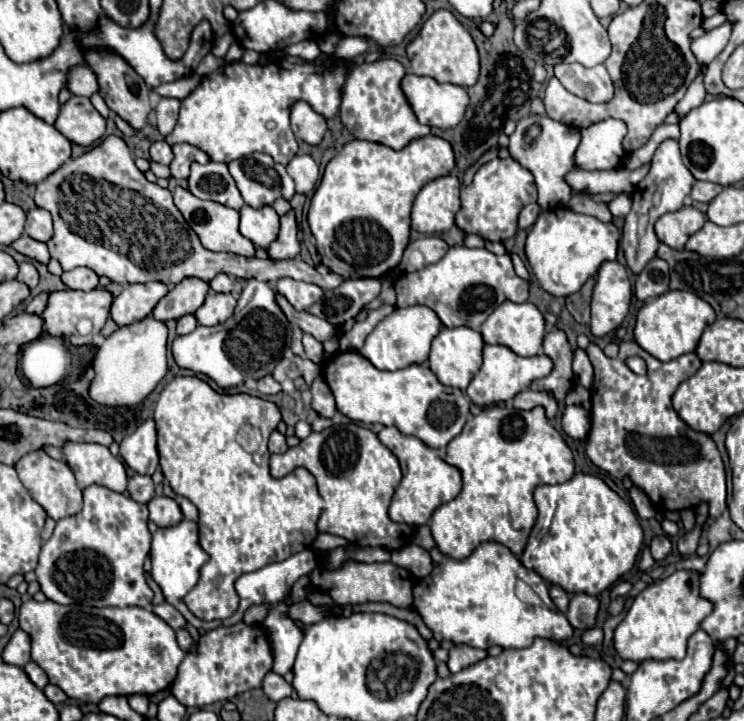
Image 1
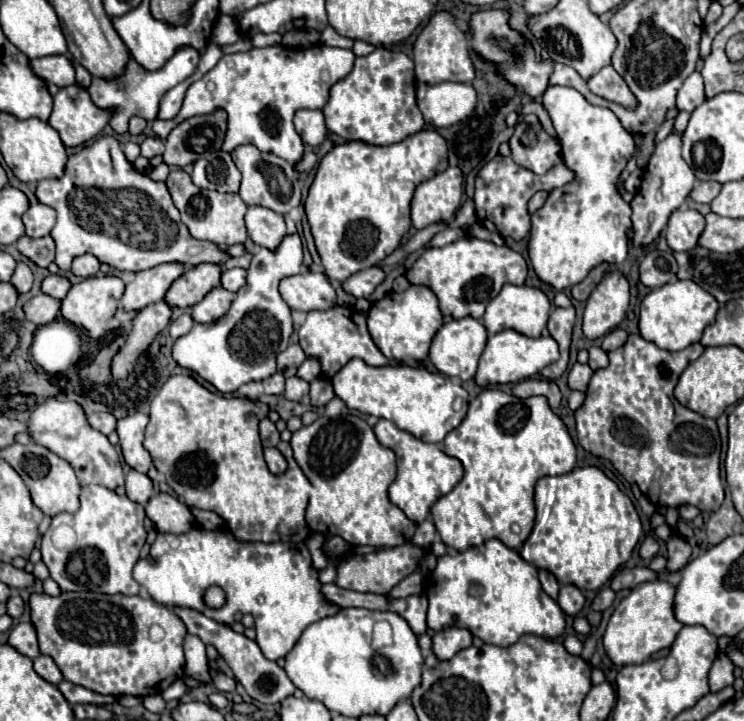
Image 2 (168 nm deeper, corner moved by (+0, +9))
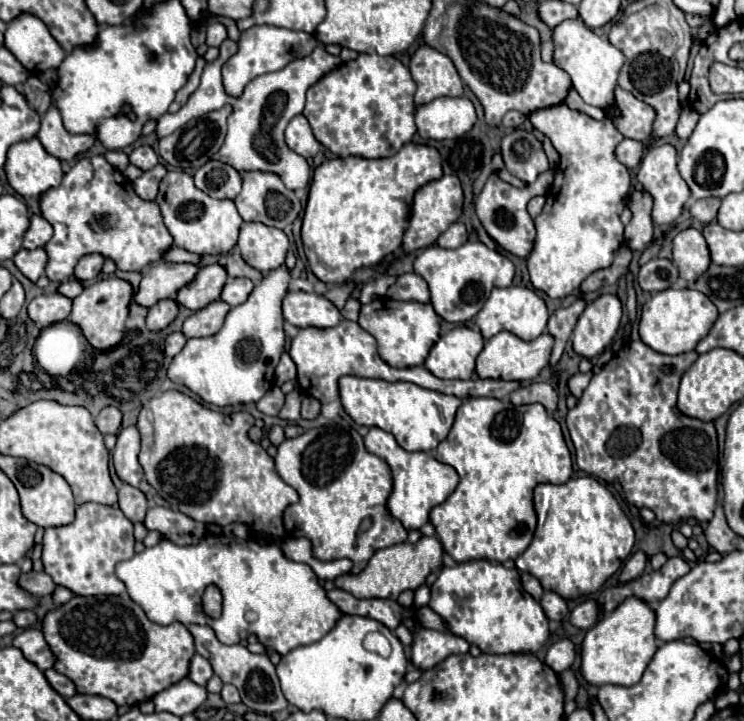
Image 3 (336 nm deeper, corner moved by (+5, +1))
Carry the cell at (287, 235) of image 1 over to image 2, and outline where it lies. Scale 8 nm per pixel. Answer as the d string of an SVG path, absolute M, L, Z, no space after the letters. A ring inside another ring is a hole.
M286 235L276 251L258 249L248 269L246 285L236 293L230 311L214 323L196 323L192 331L174 343L174 361L198 373L220 393L234 393L240 385L262 381L276 373L276 355L288 347L292 335L290 309L278 293L284 277L296 275L302 265L302 241L298 235Z

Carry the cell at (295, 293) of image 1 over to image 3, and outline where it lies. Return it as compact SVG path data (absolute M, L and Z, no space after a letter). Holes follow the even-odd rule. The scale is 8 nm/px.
M289 291L283 297L283 317L295 327L333 327L341 321L339 309L317 293Z

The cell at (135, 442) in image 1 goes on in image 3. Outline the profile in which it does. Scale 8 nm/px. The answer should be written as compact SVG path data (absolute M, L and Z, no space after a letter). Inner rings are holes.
M125 427L117 433L117 445L113 449L113 465L119 479L133 487L139 487L139 481L143 479L143 469L137 461L139 441L139 429Z

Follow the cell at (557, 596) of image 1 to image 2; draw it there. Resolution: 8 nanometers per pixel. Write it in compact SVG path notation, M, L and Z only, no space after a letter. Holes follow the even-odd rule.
M540 569L540 583L542 583L542 589L544 589L552 599L558 597L558 581L556 581L556 577L554 577L552 573Z

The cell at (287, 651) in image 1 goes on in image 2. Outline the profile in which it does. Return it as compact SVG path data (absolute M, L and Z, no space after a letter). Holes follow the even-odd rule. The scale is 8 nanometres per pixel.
M194 526L186 535L158 533L150 555L136 561L132 575L164 607L196 609L224 625L240 623L250 613L256 621L258 647L272 661L286 657L308 625L340 611L338 605L332 605L320 593L322 583L318 581L318 571L312 565L306 545L238 541L227 529L206 530ZM212 585L222 587L226 593L226 603L218 609L204 605L204 591Z

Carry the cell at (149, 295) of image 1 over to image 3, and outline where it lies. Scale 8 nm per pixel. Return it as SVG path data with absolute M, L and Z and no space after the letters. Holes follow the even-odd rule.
M159 261L155 267L147 269L139 289L133 295L133 301L141 307L153 307L161 299L173 299L175 293L193 281L197 273L195 265L189 263L173 263L173 261Z

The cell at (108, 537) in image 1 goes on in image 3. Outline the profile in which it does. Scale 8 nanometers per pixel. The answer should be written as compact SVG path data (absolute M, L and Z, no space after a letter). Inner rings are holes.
M83 503L77 507L75 521L63 527L47 527L43 535L43 565L45 573L55 585L67 587L73 595L123 595L125 585L115 575L119 561L135 555L133 523L123 515L119 507L107 507L101 503Z

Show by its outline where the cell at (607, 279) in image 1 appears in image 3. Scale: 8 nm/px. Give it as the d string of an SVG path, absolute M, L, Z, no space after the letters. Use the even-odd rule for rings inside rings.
M599 295L585 307L573 331L573 349L587 359L597 357L615 339L623 307L617 295Z

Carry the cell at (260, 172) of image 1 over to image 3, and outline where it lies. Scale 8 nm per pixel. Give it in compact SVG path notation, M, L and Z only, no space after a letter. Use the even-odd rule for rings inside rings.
M243 171L243 189L235 197L235 205L243 217L243 221L259 221L263 225L271 225L277 229L285 229L301 211L301 203L291 189L287 189L279 175L271 171Z

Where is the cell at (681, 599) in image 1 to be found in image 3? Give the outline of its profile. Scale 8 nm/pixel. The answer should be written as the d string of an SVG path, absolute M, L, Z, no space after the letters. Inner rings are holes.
M629 597L611 615L597 621L593 629L587 631L583 639L583 659L581 673L591 685L635 685L657 651L655 637L655 611L653 607L639 599Z

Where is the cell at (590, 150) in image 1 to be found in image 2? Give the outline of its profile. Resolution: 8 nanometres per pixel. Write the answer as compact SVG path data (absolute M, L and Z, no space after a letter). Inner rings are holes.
M552 85L542 95L542 105L550 115L554 129L558 131L562 143L562 159L568 169L572 169L574 179L568 185L562 185L550 191L550 197L542 209L532 215L532 233L528 243L528 253L536 275L552 285L558 291L564 291L576 283L580 283L592 267L600 263L622 263L628 255L628 231L632 227L630 205L618 193L618 179L624 171L628 159L636 151L634 137L622 127L620 119L606 107L590 105L576 89Z

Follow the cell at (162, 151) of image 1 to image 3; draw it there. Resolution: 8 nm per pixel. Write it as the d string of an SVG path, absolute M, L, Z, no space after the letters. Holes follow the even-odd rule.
M141 145L141 147L133 149L133 153L129 155L129 161L133 165L137 165L139 169L147 171L147 169L153 169L159 163L159 157L157 157L157 153L149 145Z

